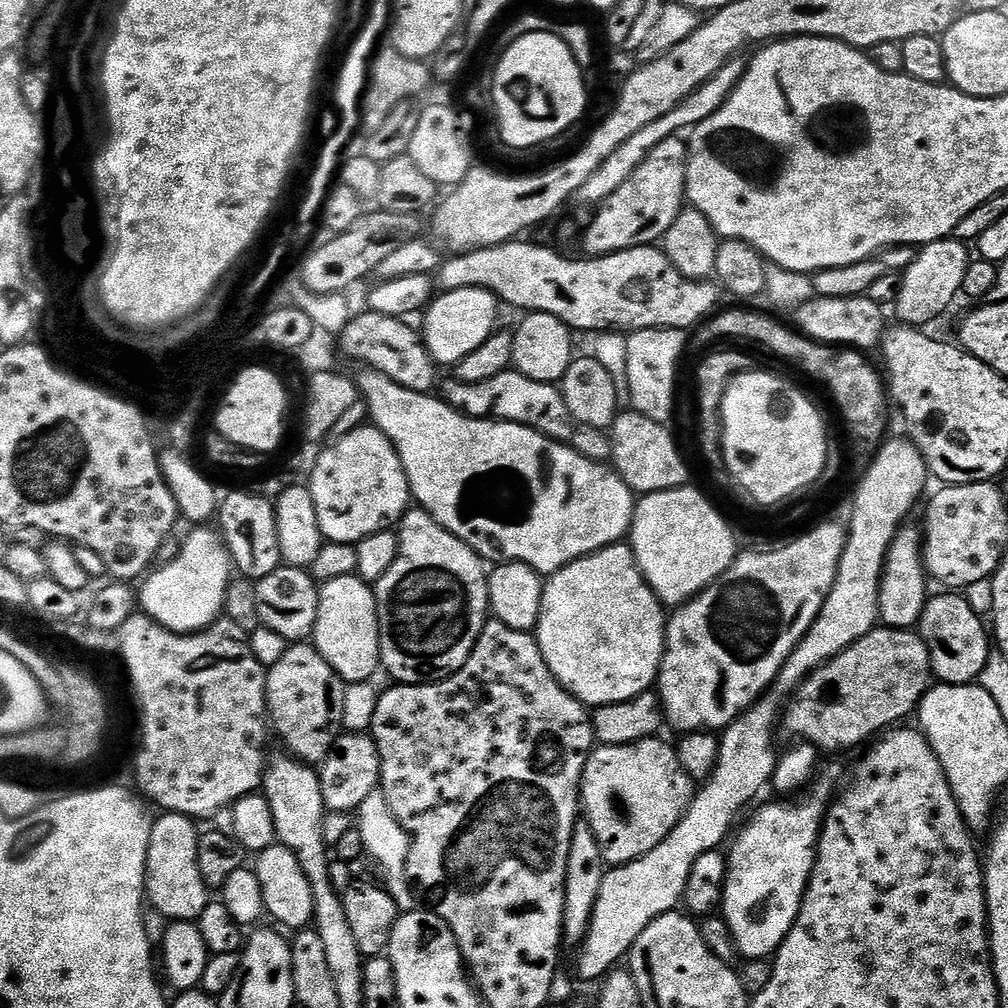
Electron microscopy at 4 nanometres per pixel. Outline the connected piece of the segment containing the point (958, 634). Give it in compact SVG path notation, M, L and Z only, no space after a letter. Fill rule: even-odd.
M960 594L934 595L924 606L924 612L918 623L918 633L925 640L929 648L930 662L932 663L931 675L937 681L946 684L970 684L980 679L980 671L986 666L990 655L990 632L985 621L974 610L970 610L970 602Z

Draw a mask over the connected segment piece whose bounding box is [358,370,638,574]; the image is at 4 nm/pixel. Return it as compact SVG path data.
M364 370L364 373L358 376L358 387L364 403L368 405L371 423L379 428L382 434L386 434L386 438L394 446L394 450L406 470L411 499L425 512L429 512L443 528L450 530L450 534L454 534L454 538L466 542L466 546L470 546L470 550L477 552L481 560L485 562L522 562L533 568L535 572L551 574L562 570L568 564L573 564L575 560L581 560L583 556L594 554L611 544L621 543L631 533L632 519L638 503L637 497L632 489L626 486L623 478L607 463L590 462L590 458L582 458L582 454L578 454L567 443L546 438L542 433L521 424L511 424L505 420L491 418L475 420L472 416L464 416L445 404L443 399L427 392L406 390L402 386L398 386L398 382L386 378L386 374L375 370Z

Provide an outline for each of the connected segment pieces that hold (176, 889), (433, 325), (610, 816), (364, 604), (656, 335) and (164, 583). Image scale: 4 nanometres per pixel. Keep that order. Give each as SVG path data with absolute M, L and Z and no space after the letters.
M164 812L155 817L150 834L150 846L144 871L144 891L147 903L156 912L161 912L168 922L195 922L206 910L210 899L210 889L198 870L198 846L201 829L196 829L197 821L177 812Z
M459 288L453 292L441 291L423 313L423 316L425 315L424 328L422 327L424 345L430 350L437 365L454 366L470 354L474 354L478 346L487 342L497 327L496 308L498 309L496 295L493 292L487 292L484 288Z
M660 739L622 746L606 744L588 757L580 786L582 812L598 838L605 865L628 864L654 850L690 806L694 781L681 766L677 749Z
M359 576L334 578L334 582L319 585L320 601L318 602L318 618L314 633L314 647L330 662L330 666L348 684L363 684L373 679L372 675L381 671L380 662L380 627L376 613L376 594L373 585L367 584Z
M647 328L628 336L626 379L629 383L631 407L646 418L662 425L669 423L672 416L672 403L676 400L676 367L680 364L680 355L684 352L685 333L678 328Z
M208 526L193 527L184 545L179 545L176 556L149 571L139 585L138 604L143 615L157 620L163 628L169 628L172 632L203 632L221 619L223 612L220 611L228 600L228 583L234 577L234 565L224 537L219 531L212 529L211 532L210 529Z

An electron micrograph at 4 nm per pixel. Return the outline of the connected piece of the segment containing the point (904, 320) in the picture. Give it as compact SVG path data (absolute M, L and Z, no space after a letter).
M955 238L939 240L938 242L930 242L923 245L917 251L914 262L909 268L905 268L900 276L900 289L894 301L894 309L896 308L896 316L901 325L904 326L928 326L931 320L936 320L952 303L956 300L956 295L961 295L964 287L964 278L966 270L970 263L970 255L968 256L969 245L965 241Z

